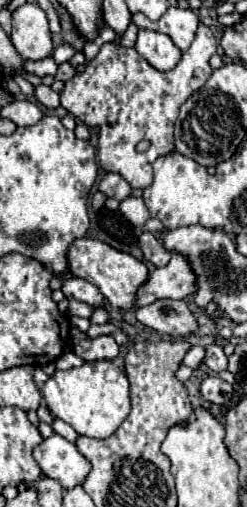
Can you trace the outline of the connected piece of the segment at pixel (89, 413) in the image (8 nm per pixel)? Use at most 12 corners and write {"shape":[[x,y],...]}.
{"shape":[[111,361],[55,369],[41,395],[77,435],[111,437],[131,409]]}

